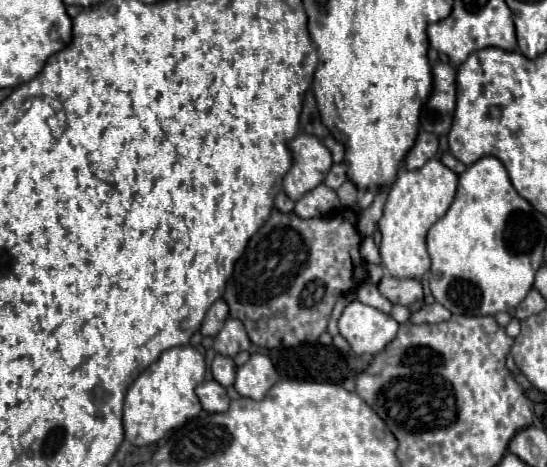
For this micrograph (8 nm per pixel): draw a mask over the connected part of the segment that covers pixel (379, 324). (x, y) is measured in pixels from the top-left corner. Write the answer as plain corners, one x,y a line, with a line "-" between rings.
352,301
338,321
340,335
356,355
380,353
396,337
398,327
396,319
360,301

